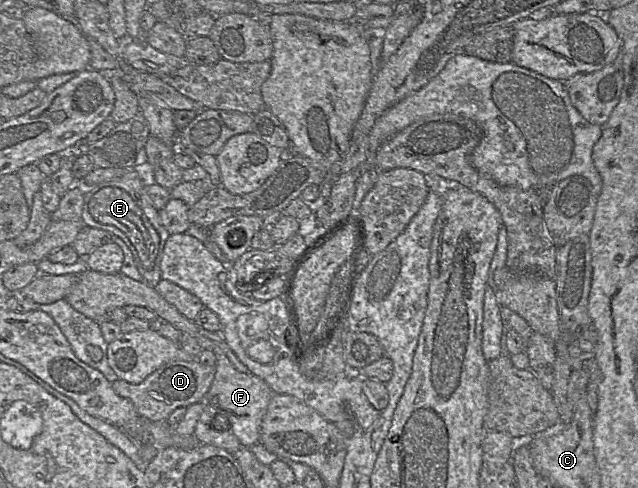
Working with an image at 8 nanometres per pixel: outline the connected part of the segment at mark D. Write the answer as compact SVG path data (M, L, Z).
M198 360L169 361L150 374L140 384L128 383L117 379L112 382L113 390L130 400L137 412L150 421L164 421L179 407L188 407L205 400L216 372L215 366L205 366Z

